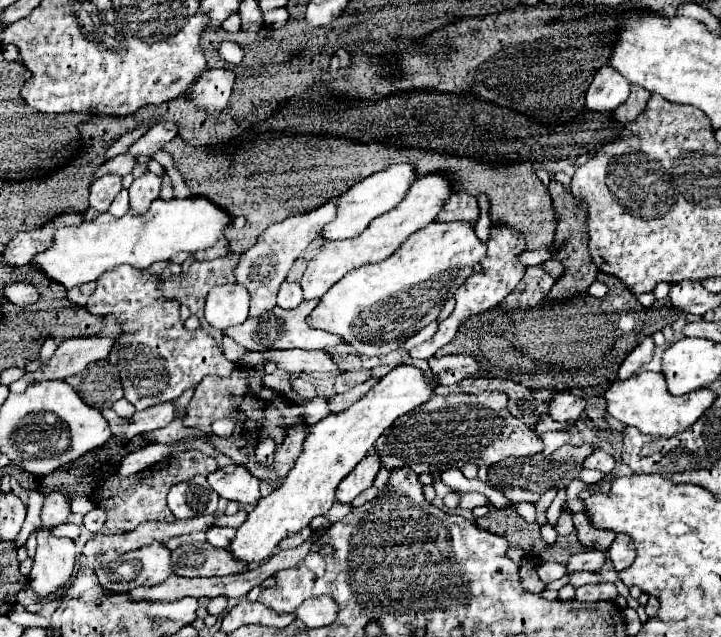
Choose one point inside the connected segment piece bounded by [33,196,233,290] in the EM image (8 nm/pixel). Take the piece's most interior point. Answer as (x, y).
(78, 255)

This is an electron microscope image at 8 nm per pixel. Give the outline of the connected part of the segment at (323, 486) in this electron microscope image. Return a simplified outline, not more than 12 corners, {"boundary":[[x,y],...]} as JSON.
{"boundary":[[409,364],[307,426],[283,484],[237,528],[237,560],[269,558],[335,500],[383,430],[435,386]]}

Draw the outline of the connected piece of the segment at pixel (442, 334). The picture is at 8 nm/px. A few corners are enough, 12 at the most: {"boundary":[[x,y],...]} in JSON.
{"boundary":[[495,224],[455,310],[411,358],[429,360],[471,316],[499,306],[523,278],[525,238]]}

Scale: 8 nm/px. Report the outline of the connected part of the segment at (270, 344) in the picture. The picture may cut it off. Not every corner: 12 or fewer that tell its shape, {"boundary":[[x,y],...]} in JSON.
{"boundary":[[319,300],[275,306],[227,328],[247,350],[339,346],[307,320]]}

